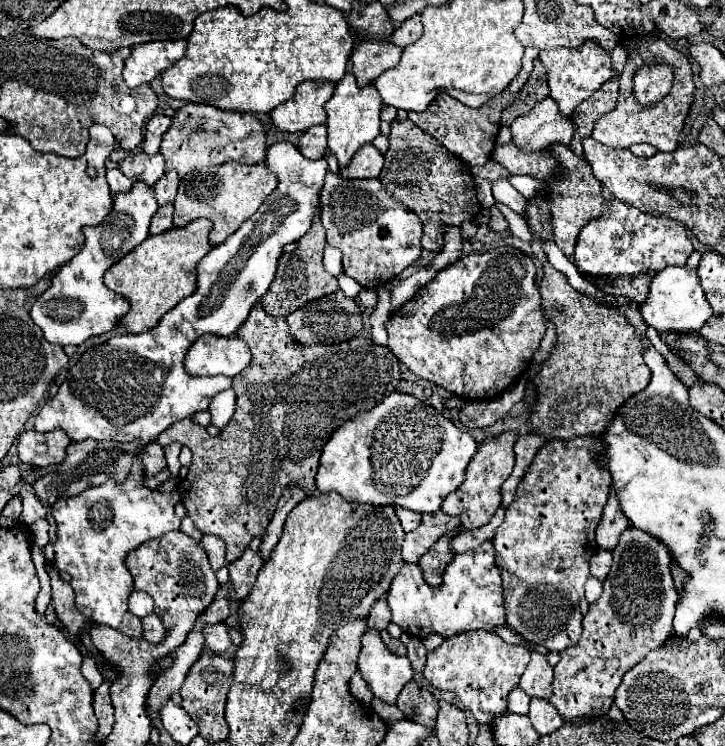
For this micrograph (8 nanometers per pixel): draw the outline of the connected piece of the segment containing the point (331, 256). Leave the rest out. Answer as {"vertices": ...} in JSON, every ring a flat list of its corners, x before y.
{"vertices":[[328,245,324,249,324,267,326,267,326,271,330,275,338,277,342,273,342,253,338,249,334,249,334,247]]}

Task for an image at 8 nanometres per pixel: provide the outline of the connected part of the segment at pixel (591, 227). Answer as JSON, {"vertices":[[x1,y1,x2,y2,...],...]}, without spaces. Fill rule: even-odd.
{"vertices":[[620,199,608,201,606,213,592,219,578,235,572,263,586,277,608,279,608,277,634,277,646,271,660,271,666,265,686,265,692,253,692,241,688,231,678,221,666,215,652,215,640,211]]}

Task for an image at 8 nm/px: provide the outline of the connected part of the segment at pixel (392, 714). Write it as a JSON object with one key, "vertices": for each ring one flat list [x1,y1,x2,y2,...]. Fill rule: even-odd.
{"vertices":[[376,697,372,699,372,707,374,707,374,711,382,717,382,721,386,721,388,725,404,717,404,713,402,713,396,705,388,705,388,703,384,703,384,701,376,699]]}

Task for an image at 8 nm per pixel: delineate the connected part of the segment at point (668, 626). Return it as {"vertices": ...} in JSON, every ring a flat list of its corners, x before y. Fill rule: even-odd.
{"vertices":[[632,525,620,535,620,541,614,549,614,563,612,569,604,581,604,593,600,599,596,599,588,613,582,619,582,637,576,647,568,647,560,653,560,663,554,667,554,693,550,697,550,703,558,709,564,721,570,721,574,717,586,717,594,711,606,713,614,701,614,691,620,685,624,673,632,669,638,661,646,657,652,649,666,643,672,629,674,619,674,605,676,605,676,589,670,575,670,553,652,537,650,533,644,533,642,529,632,529]]}

